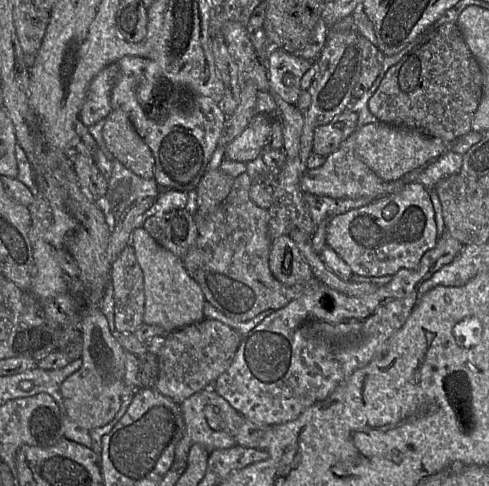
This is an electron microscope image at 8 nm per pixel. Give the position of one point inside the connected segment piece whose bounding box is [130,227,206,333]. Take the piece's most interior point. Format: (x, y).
(173, 299)

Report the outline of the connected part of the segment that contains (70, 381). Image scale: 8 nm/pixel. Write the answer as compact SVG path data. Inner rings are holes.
M99 307L91 308L83 317L81 323L82 333L82 365L61 384L60 392L64 403L65 415L78 427L92 430L107 425L117 414L122 400L125 373L125 350L111 333L108 321Z

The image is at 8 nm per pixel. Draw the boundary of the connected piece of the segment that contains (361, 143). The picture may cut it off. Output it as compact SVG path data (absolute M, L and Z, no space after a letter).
M381 122L357 128L354 132L356 155L383 181L396 181L446 152L448 144L440 138Z

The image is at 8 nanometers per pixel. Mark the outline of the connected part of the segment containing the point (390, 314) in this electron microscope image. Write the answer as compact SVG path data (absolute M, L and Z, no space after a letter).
M445 231L445 233L442 234L441 238L438 239L435 247L424 253L416 268L400 269L393 276L390 282L379 286L378 289L372 294L367 294L363 296L348 296L345 293L340 293L332 287L329 287L323 283L318 286L313 286L312 289L309 289L307 292L294 298L283 308L273 311L270 315L264 318L253 330L251 330L249 333L242 337L235 358L233 359L229 368L216 379L213 384L214 389L219 395L221 395L226 401L228 401L228 403L233 408L235 408L245 419L249 419L255 423L263 423L273 426L297 419L307 408L317 402L326 399L340 384L346 381L354 371L366 366L380 354L383 345L397 330L399 330L404 325L408 316L416 305L417 292L420 285L425 280L429 279L441 267L452 262L462 250L462 247L463 245L458 240L456 240Z

